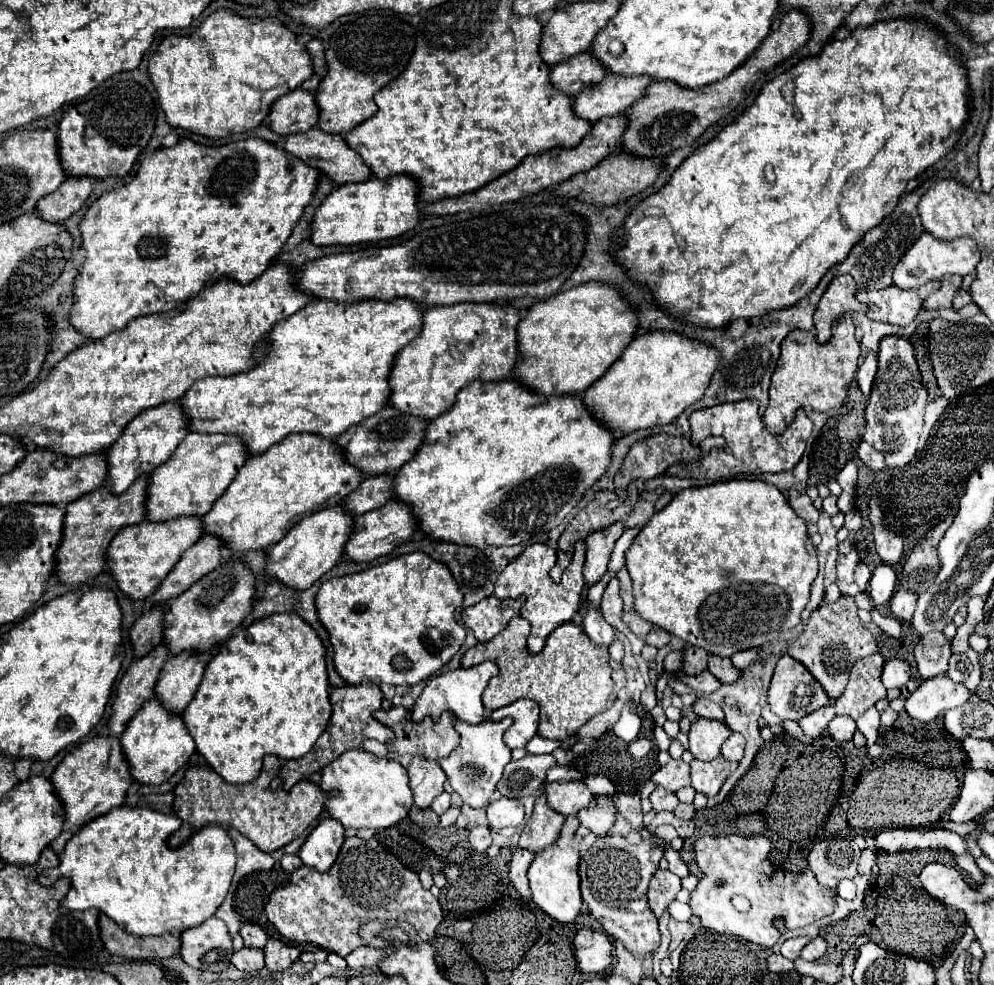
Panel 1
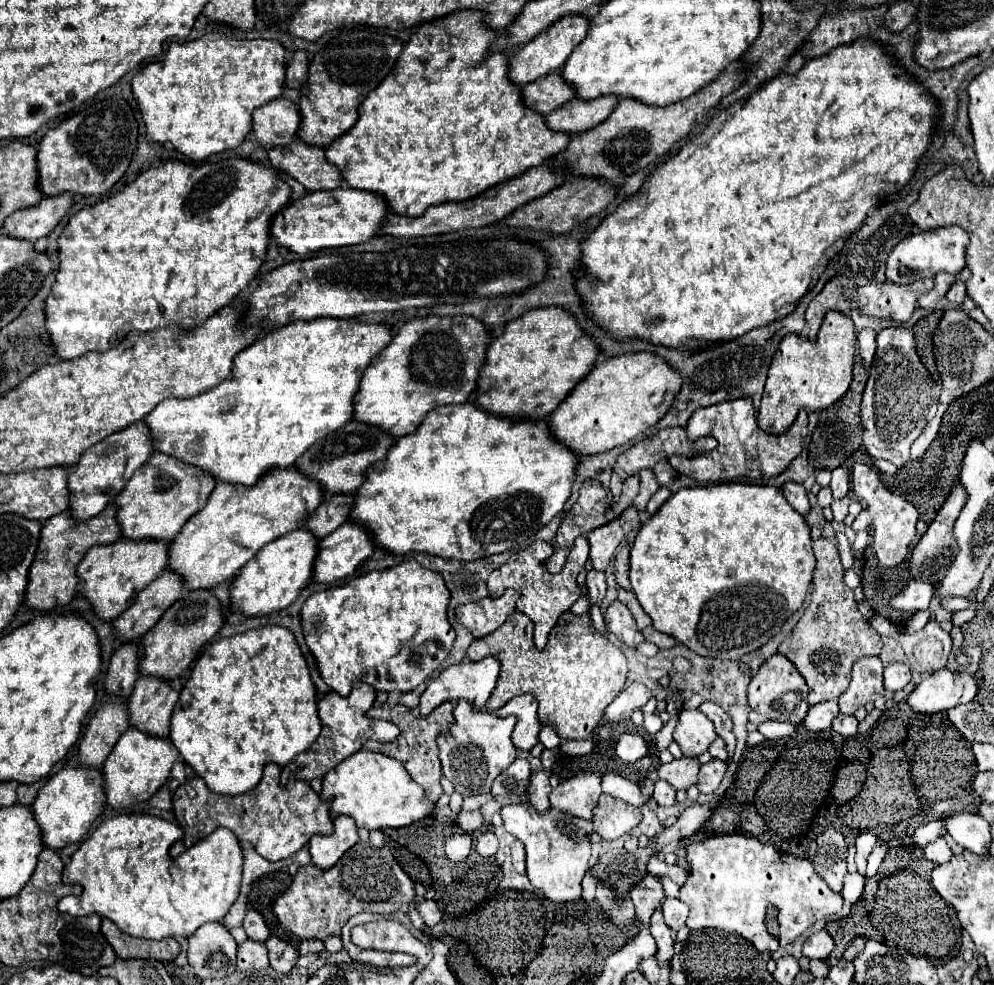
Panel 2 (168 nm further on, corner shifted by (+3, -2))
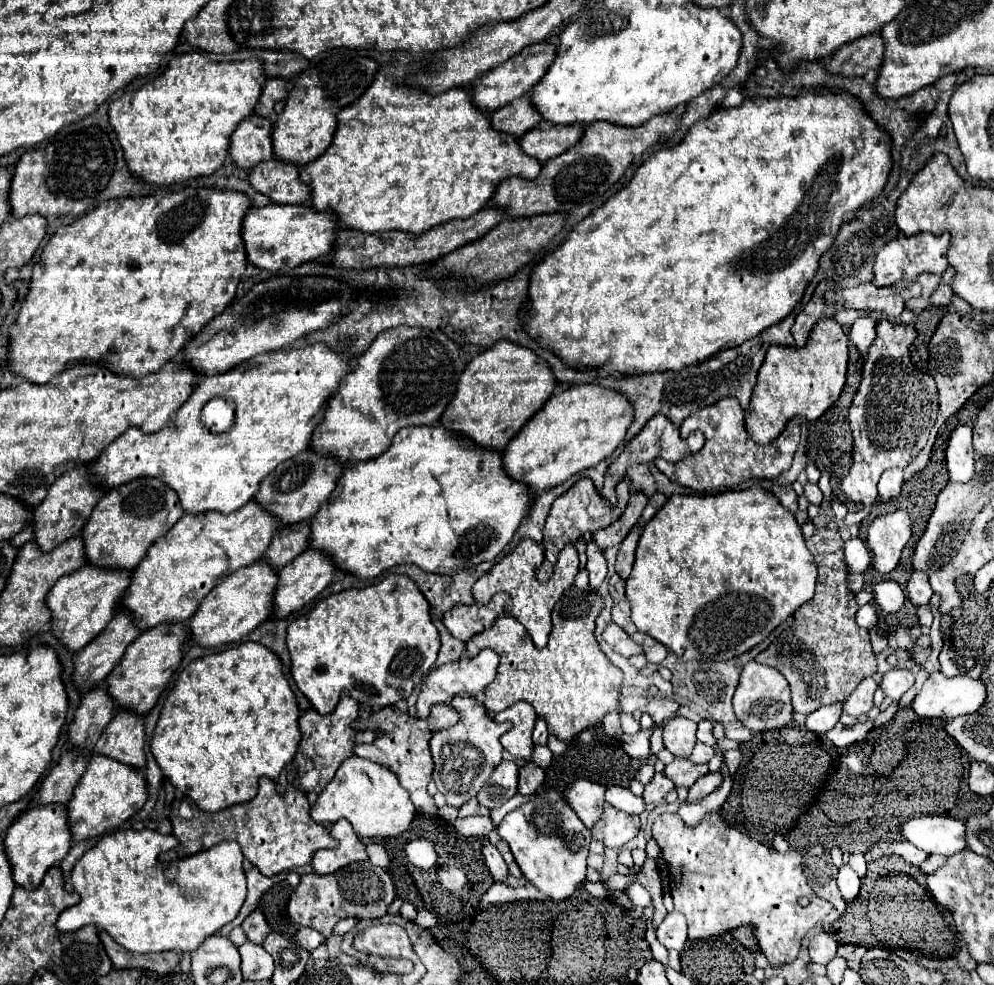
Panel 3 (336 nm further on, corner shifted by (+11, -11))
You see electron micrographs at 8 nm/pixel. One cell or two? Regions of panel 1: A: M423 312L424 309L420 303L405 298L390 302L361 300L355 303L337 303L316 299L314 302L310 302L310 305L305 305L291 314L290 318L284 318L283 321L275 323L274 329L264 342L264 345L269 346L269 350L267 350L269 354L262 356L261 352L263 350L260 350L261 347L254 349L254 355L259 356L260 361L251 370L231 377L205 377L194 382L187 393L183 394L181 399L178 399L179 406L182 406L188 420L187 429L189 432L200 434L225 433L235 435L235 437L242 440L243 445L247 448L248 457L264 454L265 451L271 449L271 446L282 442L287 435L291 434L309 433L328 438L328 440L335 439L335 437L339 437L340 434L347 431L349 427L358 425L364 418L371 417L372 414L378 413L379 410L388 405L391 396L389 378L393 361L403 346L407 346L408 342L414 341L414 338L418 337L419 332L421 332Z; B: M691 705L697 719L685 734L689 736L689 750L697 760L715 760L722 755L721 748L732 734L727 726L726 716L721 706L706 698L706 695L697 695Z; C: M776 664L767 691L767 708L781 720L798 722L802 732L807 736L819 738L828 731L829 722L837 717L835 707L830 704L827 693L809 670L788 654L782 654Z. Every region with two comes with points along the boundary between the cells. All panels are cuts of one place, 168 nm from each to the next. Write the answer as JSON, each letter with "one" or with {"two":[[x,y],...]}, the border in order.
{"A":"one","B":{"two":[[697,717],[718,719],[725,723]]},"C":{"two":[[830,704],[811,711],[797,721]]}}

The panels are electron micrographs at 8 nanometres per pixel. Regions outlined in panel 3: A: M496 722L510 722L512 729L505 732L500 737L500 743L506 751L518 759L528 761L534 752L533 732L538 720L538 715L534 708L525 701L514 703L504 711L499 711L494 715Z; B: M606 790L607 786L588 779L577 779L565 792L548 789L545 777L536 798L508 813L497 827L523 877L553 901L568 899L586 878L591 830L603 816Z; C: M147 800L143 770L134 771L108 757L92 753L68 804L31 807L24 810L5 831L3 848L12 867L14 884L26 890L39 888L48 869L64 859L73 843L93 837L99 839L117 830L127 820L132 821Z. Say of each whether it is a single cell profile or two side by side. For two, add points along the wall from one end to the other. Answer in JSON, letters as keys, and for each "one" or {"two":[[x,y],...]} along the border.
{"A":"one","B":{"two":[[565,792],[564,797],[567,803],[590,830]]},"C":{"two":[[66,804],[67,825],[73,842]]}}

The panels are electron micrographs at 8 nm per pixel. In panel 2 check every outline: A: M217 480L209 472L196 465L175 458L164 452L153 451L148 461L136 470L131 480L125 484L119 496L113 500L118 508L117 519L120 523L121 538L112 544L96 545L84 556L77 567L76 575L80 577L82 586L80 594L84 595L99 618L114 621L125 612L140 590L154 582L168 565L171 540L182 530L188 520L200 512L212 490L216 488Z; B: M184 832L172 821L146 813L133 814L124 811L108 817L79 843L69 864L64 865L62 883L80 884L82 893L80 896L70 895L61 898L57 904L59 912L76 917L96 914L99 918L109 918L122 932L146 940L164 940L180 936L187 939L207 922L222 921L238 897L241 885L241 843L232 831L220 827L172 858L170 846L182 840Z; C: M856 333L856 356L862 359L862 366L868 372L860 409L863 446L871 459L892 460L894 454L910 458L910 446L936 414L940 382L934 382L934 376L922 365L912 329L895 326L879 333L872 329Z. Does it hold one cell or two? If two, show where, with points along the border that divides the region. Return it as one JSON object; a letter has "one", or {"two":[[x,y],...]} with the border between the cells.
{"A":{"two":[[121,535],[123,534],[132,539],[161,538],[170,541]]},"B":"one","C":{"two":[[877,333],[874,340],[876,348],[869,369]]}}

